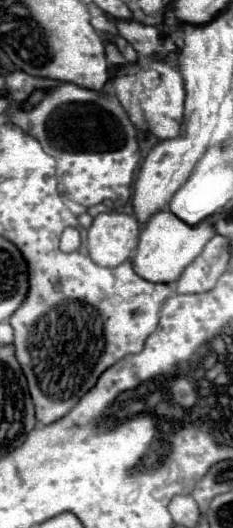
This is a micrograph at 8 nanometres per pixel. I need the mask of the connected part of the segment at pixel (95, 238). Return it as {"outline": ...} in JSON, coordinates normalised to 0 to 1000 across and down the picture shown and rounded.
{"outline":[[[425,403],[382,430],[373,472],[391,491],[442,506],[494,506],[545,494],[597,456],[597,422],[545,403]]]}

